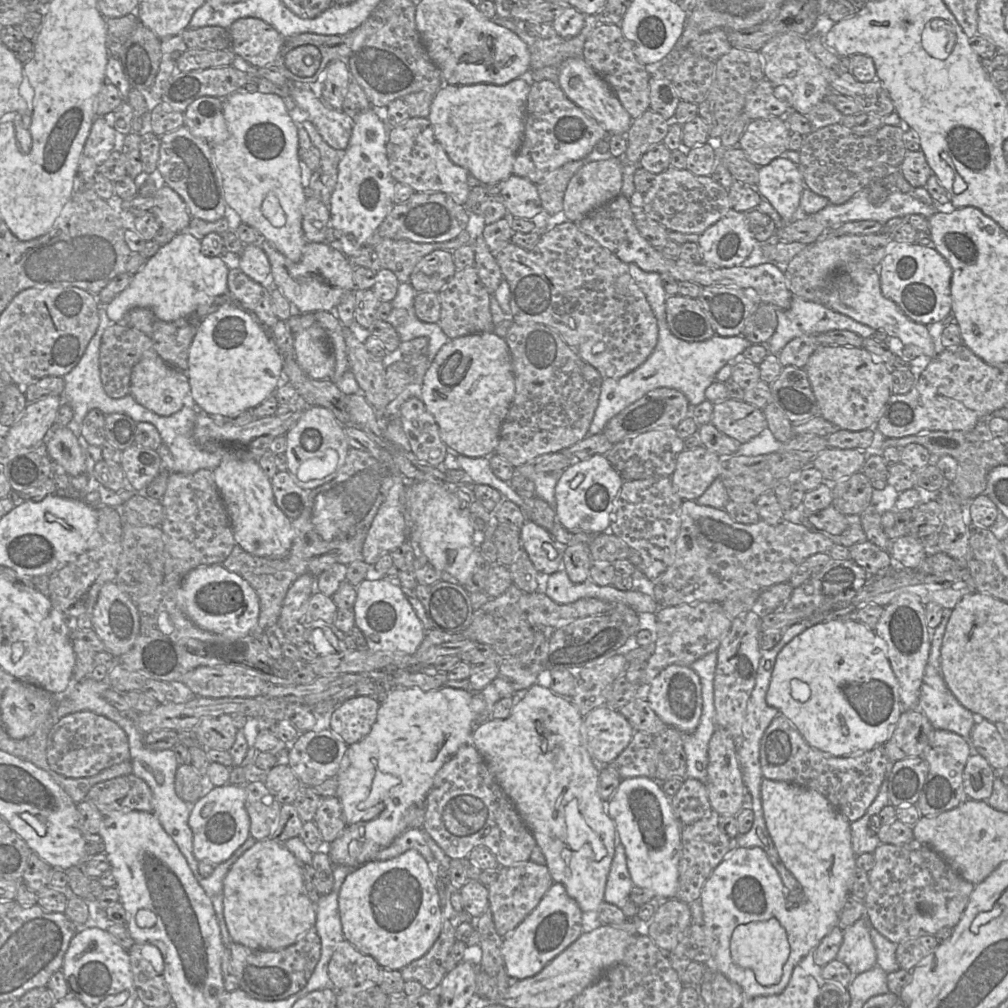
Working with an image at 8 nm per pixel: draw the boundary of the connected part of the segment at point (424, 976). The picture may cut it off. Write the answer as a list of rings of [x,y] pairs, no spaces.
[[[444,920],[441,933],[430,950],[401,969],[403,979],[421,983],[426,991],[437,991],[446,975],[446,961],[455,941],[456,928]]]

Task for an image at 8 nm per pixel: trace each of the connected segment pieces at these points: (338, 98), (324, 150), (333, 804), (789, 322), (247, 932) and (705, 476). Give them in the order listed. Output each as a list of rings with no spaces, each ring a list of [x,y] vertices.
[[[338,59],[330,62],[322,74],[323,102],[335,110],[342,110],[344,97],[351,81],[346,61]]]
[[[310,120],[304,121],[303,126],[308,132],[312,145],[320,152],[321,201],[329,207],[331,196],[337,183],[338,165],[342,157],[342,152],[332,148],[322,138]]]
[[[324,797],[316,811],[314,820],[326,844],[333,842],[347,826],[342,806],[337,797]]]
[[[797,295],[792,296],[789,309],[776,309],[776,311],[778,325],[775,333],[766,343],[766,349],[769,354],[774,354],[777,357],[788,342],[803,335],[818,335],[831,330],[848,330],[858,334],[862,338],[867,338],[872,337],[875,332],[875,329],[834,311],[820,302],[805,300]]]
[[[258,840],[224,878],[223,915],[232,942],[251,949],[280,950],[314,929],[316,905],[309,899],[299,861],[282,842]]]
[[[704,446],[684,449],[676,459],[671,481],[682,500],[695,501],[719,477],[722,458]]]

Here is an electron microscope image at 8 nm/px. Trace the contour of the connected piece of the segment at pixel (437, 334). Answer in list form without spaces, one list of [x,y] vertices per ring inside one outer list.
[[[410,281],[400,283],[396,297],[391,301],[392,311],[387,322],[390,323],[404,342],[412,341],[418,337],[428,338],[428,360],[434,360],[442,346],[447,344],[449,339],[438,323],[425,323],[420,321],[414,308],[414,301],[417,291]]]

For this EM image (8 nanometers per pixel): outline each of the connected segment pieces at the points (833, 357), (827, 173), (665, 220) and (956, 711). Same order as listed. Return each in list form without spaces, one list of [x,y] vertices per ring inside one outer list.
[[[820,345],[804,367],[816,397],[819,414],[840,429],[862,431],[877,425],[892,395],[892,377],[887,366],[866,349]]]
[[[903,123],[900,126],[882,125],[871,133],[858,133],[841,124],[833,124],[814,130],[803,137],[799,150],[799,169],[804,179],[805,188],[828,199],[831,204],[841,205],[847,202],[857,192],[867,188],[872,182],[871,169],[875,166],[891,166],[900,168],[907,149],[904,145],[905,132]]]
[[[669,167],[655,177],[652,187],[643,194],[643,210],[668,231],[701,235],[731,211],[729,192],[711,176],[697,176],[687,169]]]
[[[943,609],[942,615],[944,616],[942,617],[940,624],[933,631],[930,653],[920,688],[918,710],[920,710],[927,717],[934,729],[947,730],[956,733],[963,737],[966,741],[970,742],[972,728],[979,719],[976,719],[974,714],[961,705],[952,694],[944,681],[940,665],[940,649],[942,639],[947,622],[951,616],[951,612],[951,609]]]

